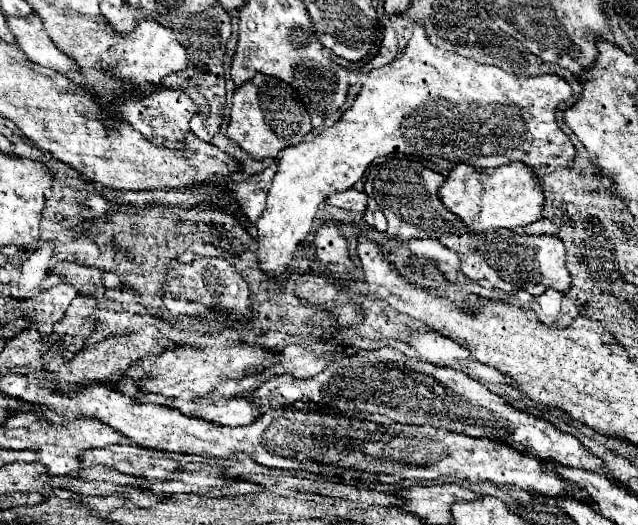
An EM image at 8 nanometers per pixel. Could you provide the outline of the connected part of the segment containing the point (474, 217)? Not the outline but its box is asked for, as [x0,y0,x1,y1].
[440,162,544,234]

